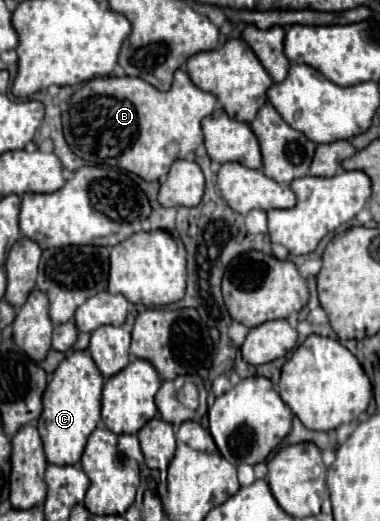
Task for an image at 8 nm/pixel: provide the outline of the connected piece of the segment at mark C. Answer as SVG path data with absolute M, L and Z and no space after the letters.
M73 351L59 363L51 383L43 393L43 413L37 423L45 447L45 457L49 463L55 465L79 463L87 437L101 419L101 389L103 377L95 361L91 359L89 351Z

